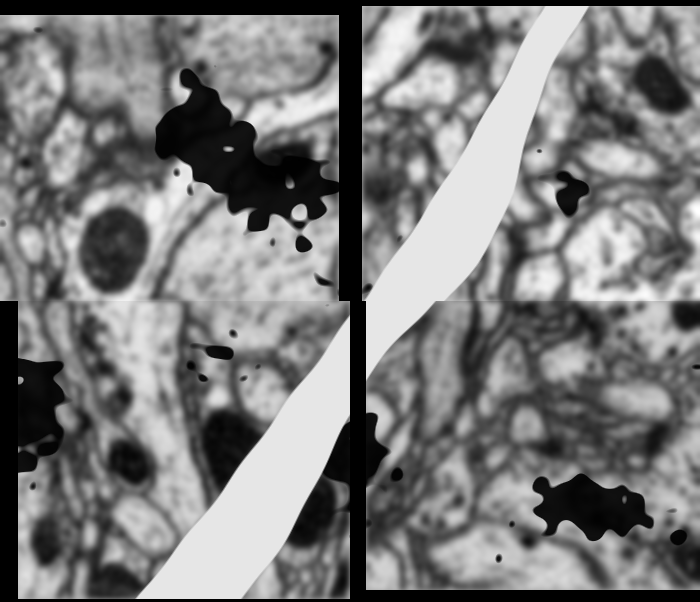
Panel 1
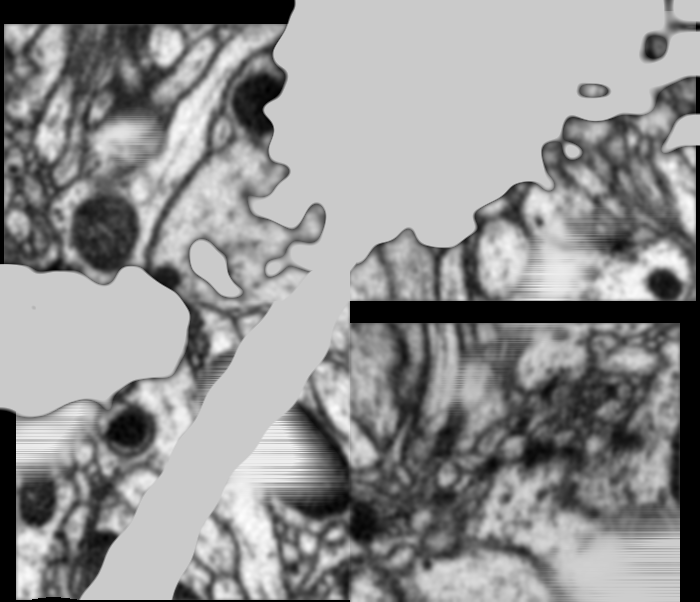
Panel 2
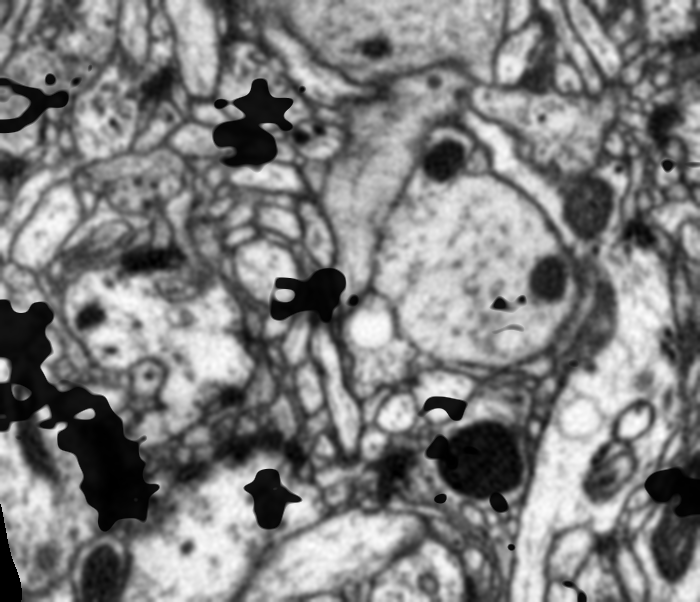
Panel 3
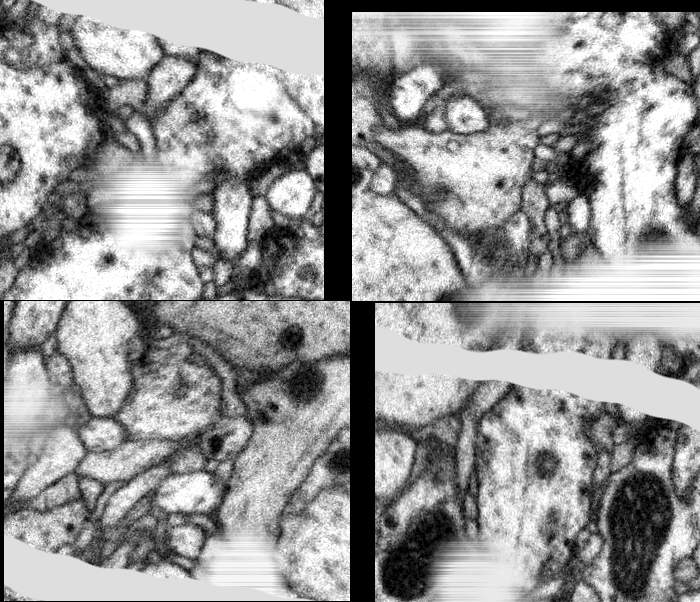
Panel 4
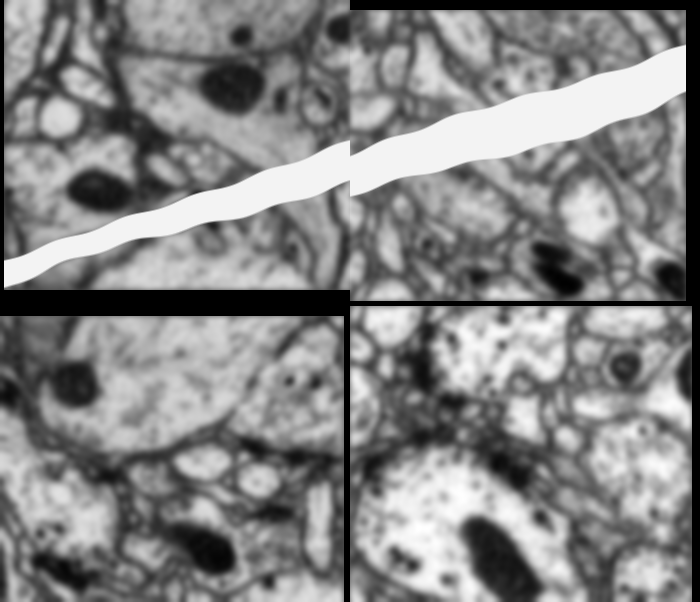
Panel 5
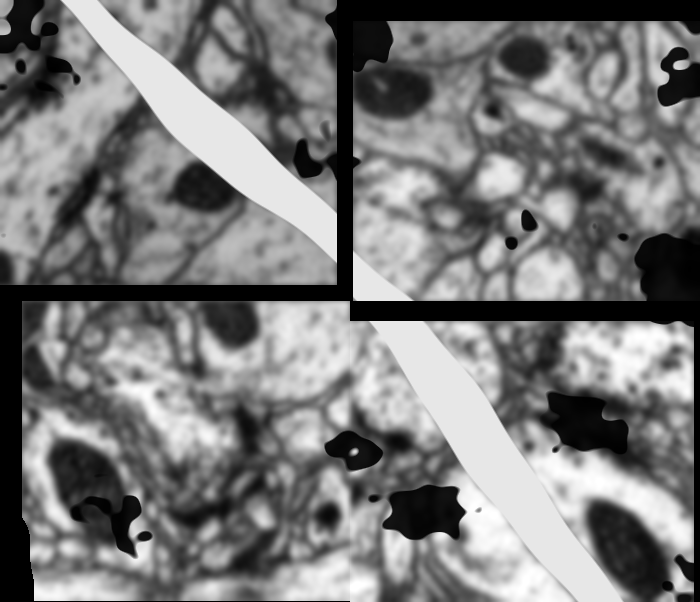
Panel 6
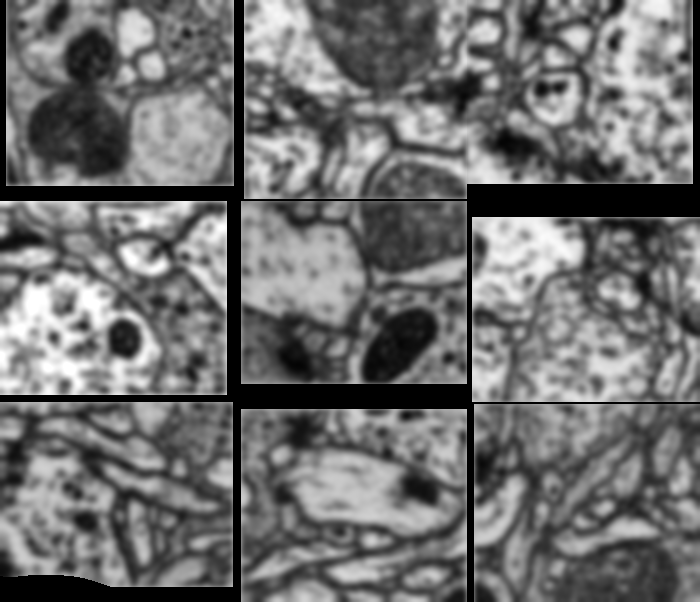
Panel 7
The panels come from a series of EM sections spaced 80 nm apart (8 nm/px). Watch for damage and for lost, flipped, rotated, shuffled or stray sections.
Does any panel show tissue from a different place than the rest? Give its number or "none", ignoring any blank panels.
7

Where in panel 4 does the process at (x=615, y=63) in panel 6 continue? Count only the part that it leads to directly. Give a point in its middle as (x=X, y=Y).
(x=100, y=435)

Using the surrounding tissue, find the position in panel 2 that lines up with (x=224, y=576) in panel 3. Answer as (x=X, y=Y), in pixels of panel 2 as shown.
(x=543, y=565)

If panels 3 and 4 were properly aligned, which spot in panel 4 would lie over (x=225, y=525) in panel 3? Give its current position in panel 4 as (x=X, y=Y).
(x=97, y=290)

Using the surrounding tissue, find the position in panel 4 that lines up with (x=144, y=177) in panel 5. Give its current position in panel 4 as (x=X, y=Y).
(x=405, y=180)

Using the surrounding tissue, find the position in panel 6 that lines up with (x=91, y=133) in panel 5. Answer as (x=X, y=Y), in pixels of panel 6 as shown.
(x=240, y=95)

